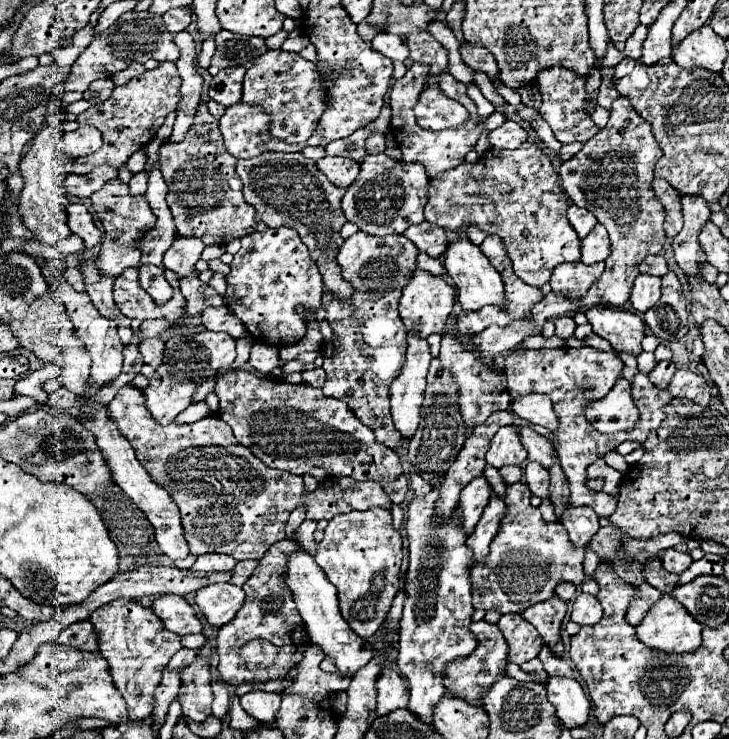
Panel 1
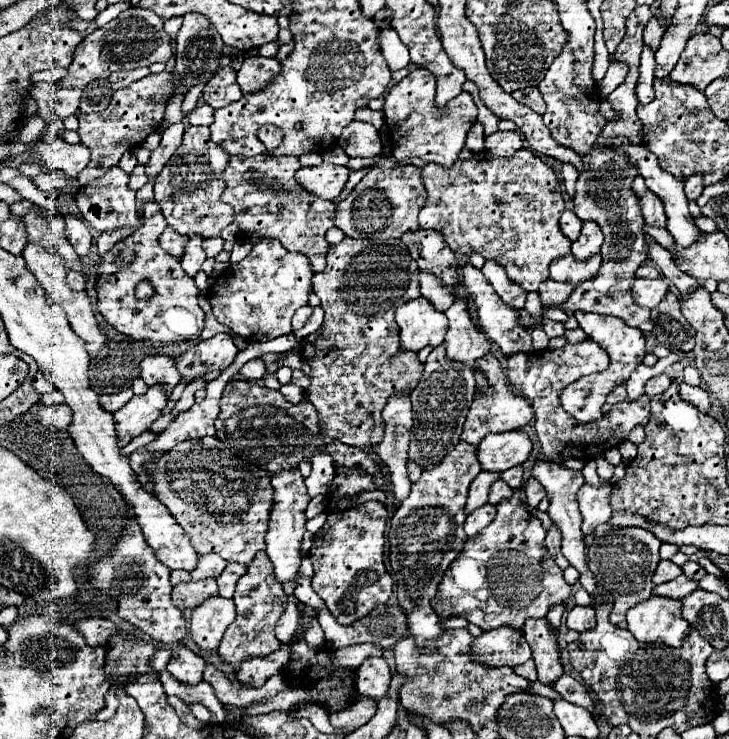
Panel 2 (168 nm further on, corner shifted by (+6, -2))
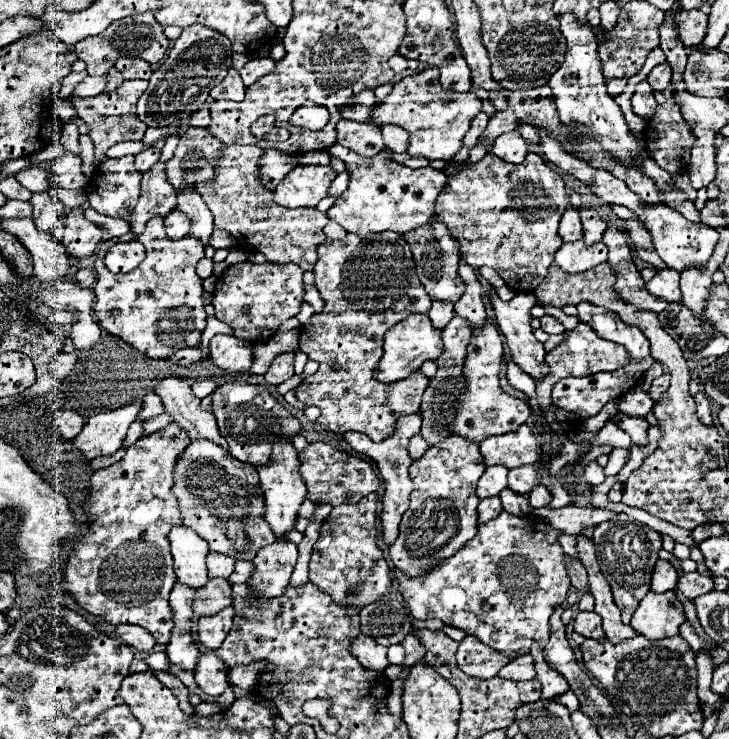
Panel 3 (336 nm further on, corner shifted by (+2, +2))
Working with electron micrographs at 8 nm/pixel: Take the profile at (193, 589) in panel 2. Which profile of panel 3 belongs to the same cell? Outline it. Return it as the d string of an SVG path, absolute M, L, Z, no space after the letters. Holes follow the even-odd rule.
M210 579L204 589L196 591L194 613L198 617L216 615L228 605L232 605L232 587L226 579Z

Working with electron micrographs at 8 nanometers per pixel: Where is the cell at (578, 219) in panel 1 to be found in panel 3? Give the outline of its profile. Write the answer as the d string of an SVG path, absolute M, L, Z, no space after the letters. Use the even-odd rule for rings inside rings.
M568 209L562 219L560 219L560 229L558 235L562 237L562 241L576 241L582 239L582 223L580 223L580 215L576 209Z

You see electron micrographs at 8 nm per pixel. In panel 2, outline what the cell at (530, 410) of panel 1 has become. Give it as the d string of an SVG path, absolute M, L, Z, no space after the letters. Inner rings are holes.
M492 353L488 357L480 359L480 369L484 369L484 373L488 377L488 383L494 387L494 395L492 397L480 397L476 393L476 397L474 397L474 403L472 403L472 407L468 411L468 417L466 417L466 423L464 423L464 431L460 435L460 439L470 443L470 445L478 445L488 433L502 433L502 431L512 431L512 429L526 427L534 419L532 405L528 403L528 399L518 397L508 389L508 381L502 377L500 361Z

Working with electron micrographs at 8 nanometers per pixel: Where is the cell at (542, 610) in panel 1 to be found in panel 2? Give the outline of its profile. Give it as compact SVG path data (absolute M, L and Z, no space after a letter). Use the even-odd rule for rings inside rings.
M526 619L522 631L528 639L528 645L532 647L532 659L536 661L538 669L538 681L544 681L546 685L554 683L562 673L562 661L558 651L558 633L554 633L548 627L548 619Z

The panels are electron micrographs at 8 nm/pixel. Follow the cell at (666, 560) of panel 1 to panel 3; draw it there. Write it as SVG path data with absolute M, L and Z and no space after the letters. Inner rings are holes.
M656 561L654 571L652 571L652 585L650 585L650 589L654 593L664 593L664 591L676 589L676 583L678 583L678 573L670 565L670 561Z

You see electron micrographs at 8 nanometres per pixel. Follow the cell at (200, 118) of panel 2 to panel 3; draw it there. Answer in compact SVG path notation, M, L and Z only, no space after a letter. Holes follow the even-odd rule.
M200 109L200 111L192 113L188 125L192 125L192 127L208 127L210 125L210 113L208 113L208 109Z

